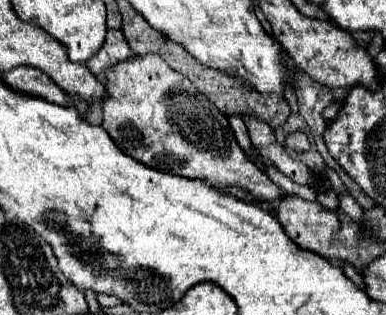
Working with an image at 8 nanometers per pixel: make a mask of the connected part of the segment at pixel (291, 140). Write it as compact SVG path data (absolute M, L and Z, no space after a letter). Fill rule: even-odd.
M299 130L295 134L289 134L285 144L295 152L307 152L311 148L311 142L309 142L309 138L307 138L307 134L303 130Z

